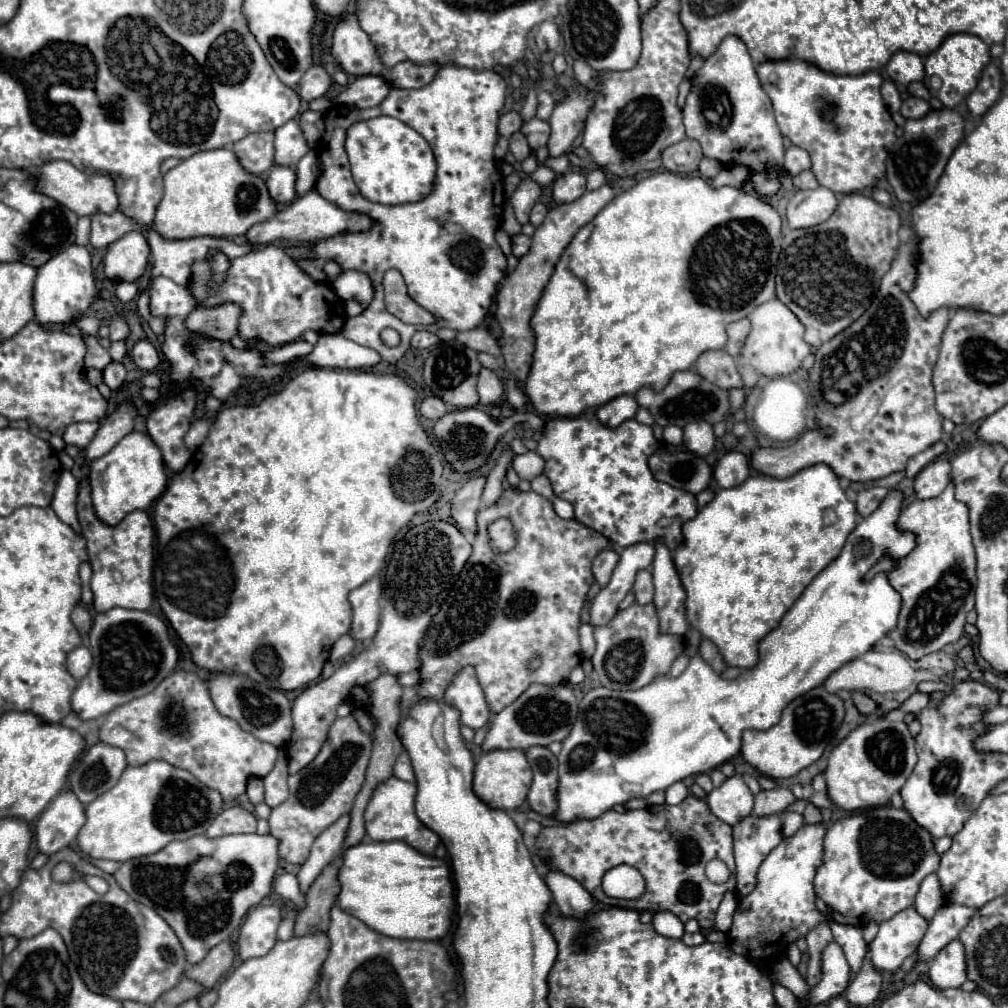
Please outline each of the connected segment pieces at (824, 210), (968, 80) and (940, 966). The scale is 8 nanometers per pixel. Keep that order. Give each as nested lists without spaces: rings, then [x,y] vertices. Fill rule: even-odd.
[[[818,186],[816,190],[798,190],[786,208],[790,228],[810,228],[826,222],[836,210],[838,200],[832,190]]]
[[[952,34],[950,38],[946,38],[942,42],[942,46],[938,50],[934,50],[932,54],[926,56],[924,66],[926,66],[926,74],[932,76],[940,76],[942,78],[942,88],[938,90],[938,98],[946,108],[956,108],[960,102],[964,102],[964,98],[976,88],[984,66],[990,62],[990,48],[972,34]]]
[[[952,940],[930,964],[930,982],[934,988],[958,988],[966,980],[966,960],[960,940]]]

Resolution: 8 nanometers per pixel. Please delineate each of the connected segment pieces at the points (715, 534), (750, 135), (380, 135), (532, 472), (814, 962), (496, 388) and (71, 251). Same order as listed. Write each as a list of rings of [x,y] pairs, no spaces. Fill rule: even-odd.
[[[826,464],[804,468],[784,480],[754,474],[738,488],[720,490],[712,502],[682,526],[682,542],[678,552],[674,550],[674,564],[686,590],[686,620],[716,644],[728,666],[754,666],[758,662],[758,642],[778,626],[804,588],[838,558],[854,526],[856,506],[846,498],[838,476]]]
[[[724,38],[718,50],[694,74],[682,118],[686,136],[700,142],[706,158],[718,160],[722,166],[740,164],[750,170],[750,184],[760,198],[770,198],[780,190],[782,134],[774,120],[770,98],[762,90],[748,48],[740,38]]]
[[[391,116],[360,121],[346,132],[346,154],[354,182],[364,198],[380,204],[418,202],[430,190],[436,174],[436,160],[428,142],[410,126]]]
[[[528,450],[526,454],[512,458],[512,468],[516,470],[520,480],[534,480],[538,474],[542,474],[544,460],[536,452]]]
[[[820,924],[816,926],[814,930],[810,930],[806,934],[806,942],[808,942],[808,954],[810,954],[810,960],[808,960],[808,972],[805,975],[805,981],[808,984],[817,984],[822,978],[822,950],[832,942],[832,930],[826,926],[826,924]]]
[[[482,368],[478,372],[478,396],[480,396],[480,404],[494,404],[496,400],[500,400],[504,388],[502,388],[502,378],[488,370]]]
[[[68,246],[58,256],[50,258],[42,268],[38,268],[34,280],[34,320],[42,326],[52,324],[74,324],[90,304],[96,300],[96,282],[92,276],[90,254],[84,246]]]

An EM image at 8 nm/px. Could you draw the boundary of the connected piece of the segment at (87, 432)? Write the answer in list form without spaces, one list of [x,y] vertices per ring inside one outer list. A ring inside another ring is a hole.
[[[76,422],[76,424],[70,424],[62,436],[62,440],[68,444],[68,446],[78,446],[78,448],[84,448],[96,434],[98,430],[98,422]]]

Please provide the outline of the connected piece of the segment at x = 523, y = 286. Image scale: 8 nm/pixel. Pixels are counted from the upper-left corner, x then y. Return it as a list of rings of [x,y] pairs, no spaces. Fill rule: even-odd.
[[[604,184],[598,190],[592,192],[584,192],[582,198],[570,202],[570,204],[560,204],[554,206],[546,220],[542,222],[542,226],[536,228],[534,236],[532,236],[532,246],[528,250],[528,254],[524,254],[520,258],[520,264],[516,266],[516,270],[512,274],[506,276],[502,288],[496,294],[496,322],[500,324],[502,334],[496,338],[500,350],[502,350],[502,358],[504,358],[504,366],[514,372],[514,376],[522,376],[522,380],[528,376],[530,364],[532,364],[532,352],[534,352],[534,336],[530,330],[530,316],[532,310],[544,290],[544,286],[548,284],[552,270],[560,258],[560,254],[564,252],[564,248],[570,244],[570,240],[574,238],[574,234],[588,224],[610,200],[614,198],[614,188],[610,188],[608,184]]]

